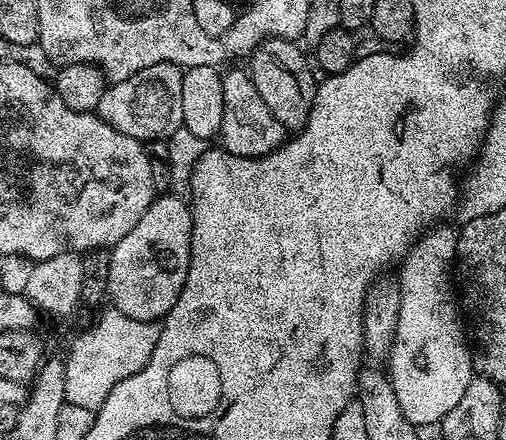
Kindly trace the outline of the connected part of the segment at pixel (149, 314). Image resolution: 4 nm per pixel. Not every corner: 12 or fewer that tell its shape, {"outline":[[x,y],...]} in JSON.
{"outline":[[158,194],[111,249],[107,299],[164,320],[185,284],[193,212]]}

